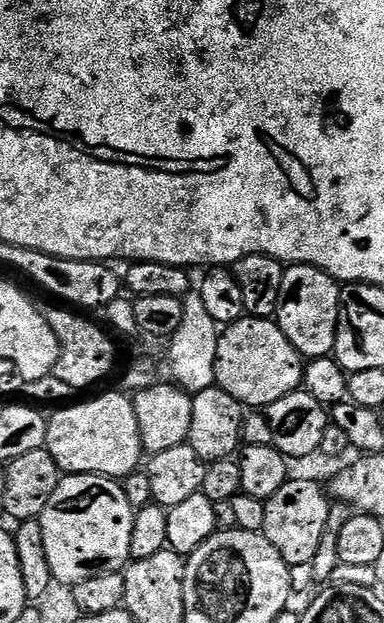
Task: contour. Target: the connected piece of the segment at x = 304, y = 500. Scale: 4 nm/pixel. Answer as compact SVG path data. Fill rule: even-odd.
M313 480L287 481L272 498L266 499L265 524L261 532L269 544L281 552L288 566L309 564L313 556L317 556L317 547L321 545L321 536L325 536L325 524L328 523L332 503L328 491Z

